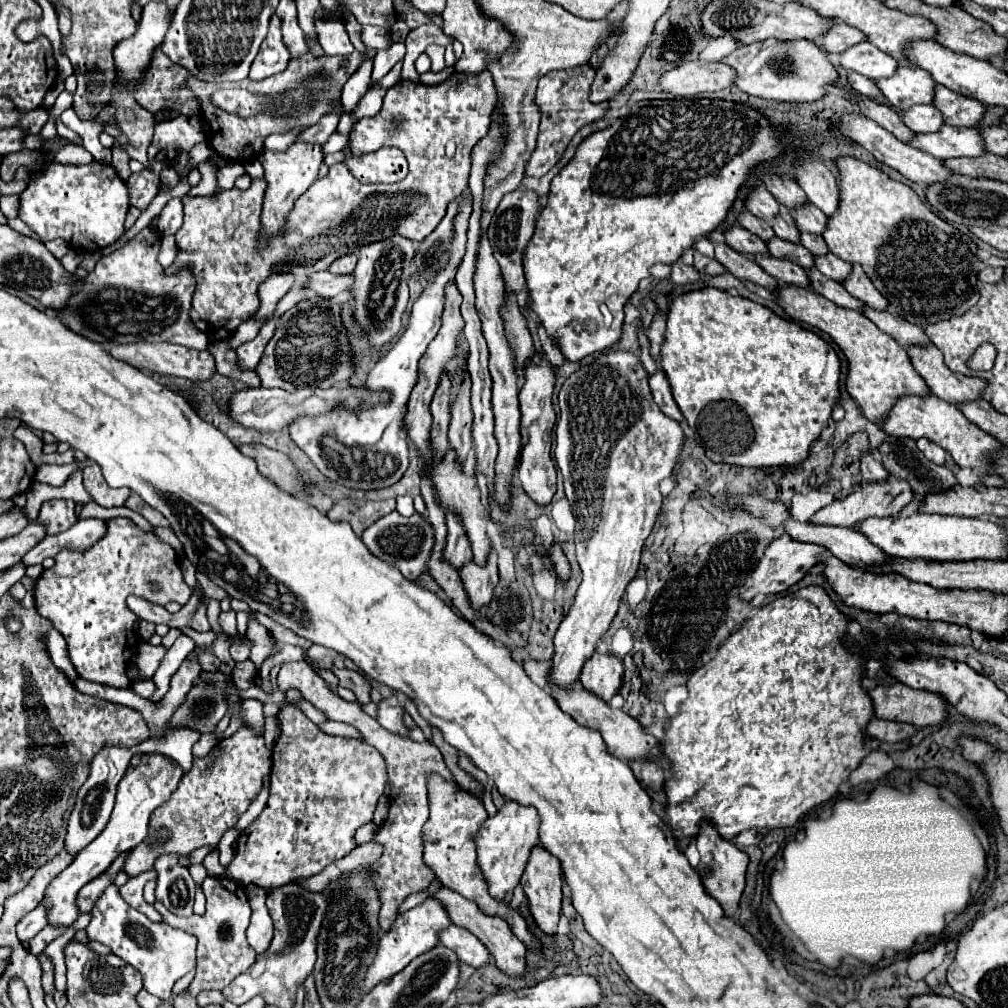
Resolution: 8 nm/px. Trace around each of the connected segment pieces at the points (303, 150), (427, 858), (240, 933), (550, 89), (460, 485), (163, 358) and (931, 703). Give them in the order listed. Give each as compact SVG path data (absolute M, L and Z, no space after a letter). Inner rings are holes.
M295 141L285 151L263 149L259 153L259 161L269 183L263 205L263 237L269 237L269 233L277 233L283 227L283 217L287 217L287 209L291 209L291 203L295 203L295 199L301 197L307 187L311 187L311 183L317 179L319 165L323 163L323 145Z
M437 773L427 775L427 789L429 789L429 819L427 819L423 833L421 833L425 865L435 871L437 879L445 887L475 901L483 913L499 915L499 917L507 919L513 933L529 949L537 949L539 943L529 933L525 919L509 903L497 905L497 901L491 901L491 895L487 893L487 887L483 885L483 877L479 877L479 869L475 869L475 843L471 843L471 833L475 833L475 829L479 829L479 825L483 825L483 821L487 819L487 811L483 807L483 801L477 795L473 795L471 791L467 791L455 783L445 781Z
M207 877L203 885L205 885L205 899L207 899L205 915L177 917L171 911L167 911L159 901L153 903L155 909L163 915L165 923L183 929L187 933L193 933L199 939L197 975L189 985L189 993L193 993L193 997L205 989L227 987L239 973L247 971L257 957L257 953L251 949L245 937L245 931L249 927L249 917L251 917L251 907L245 889L241 885L235 885L235 881L231 881L229 877Z
M585 63L575 69L565 69L565 71L551 71L545 77L541 77L535 93L535 105L541 111L541 125L539 125L539 137L537 137L537 147L527 161L525 175L531 177L543 177L563 155L565 147L573 139L573 135L587 123L593 123L595 119L601 119L607 109L607 105L591 105L587 93L591 87L591 81L595 77L595 67L591 63Z
M449 449L443 457L443 461L439 465L429 467L431 469L431 481L435 481L435 489L439 489L439 501L445 509L455 509L455 513L461 515L463 527L467 529L467 537L471 541L473 547L473 561L483 565L483 561L487 561L487 553L489 553L489 545L491 539L485 533L487 525L491 525L491 517L485 513L485 505L483 499L479 497L479 487L475 485L475 475L467 477L467 473L455 463L455 453L453 449Z
M135 343L135 345L111 345L111 355L123 363L129 363L133 367L139 367L143 371L153 371L153 373L161 373L161 375L175 375L175 377L183 377L189 381L207 381L215 375L215 357L209 353L209 349L205 351L195 351L183 345L173 345L173 343Z
M893 683L889 687L877 685L869 691L873 701L873 713L885 721L911 723L915 727L939 725L945 721L945 701L943 697L919 689L911 689L903 683Z

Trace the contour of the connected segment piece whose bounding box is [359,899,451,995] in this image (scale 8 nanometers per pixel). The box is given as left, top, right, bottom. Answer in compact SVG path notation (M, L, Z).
M427 899L421 905L401 913L395 919L395 923L391 925L391 929L379 937L379 945L377 945L377 953L373 957L373 963L367 967L365 979L359 983L361 995L367 995L375 985L379 985L381 981L391 979L393 975L397 975L415 957L433 949L437 945L437 933L439 933L439 929L445 929L445 925L451 925L451 921L447 917L447 911L433 899Z

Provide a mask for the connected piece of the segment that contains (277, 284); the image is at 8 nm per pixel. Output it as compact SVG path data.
M271 277L271 281L265 281L265 285L259 287L259 313L255 313L255 319L267 317L273 313L277 301L291 289L295 277Z

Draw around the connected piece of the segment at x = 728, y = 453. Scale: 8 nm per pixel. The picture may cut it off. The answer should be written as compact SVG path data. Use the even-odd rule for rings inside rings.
M703 287L697 291L683 293L669 303L669 313L667 313L667 331L665 331L665 341L661 345L661 369L665 377L669 379L673 399L677 401L683 417L687 419L689 427L697 433L699 443L705 447L705 455L715 461L715 463L729 463L729 465L739 465L739 467L775 467L775 465L797 465L807 459L811 443L819 437L821 429L829 425L831 421L831 409L839 401L839 375L841 375L841 363L833 347L823 341L819 335L813 331L803 329L795 321L787 321L779 315L775 315L771 309L753 303L745 297L733 297L721 289L715 287Z

